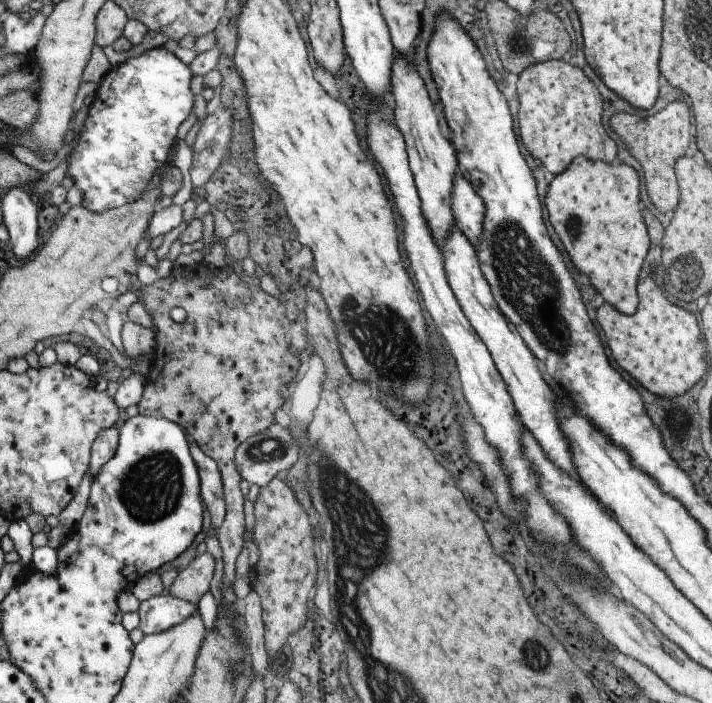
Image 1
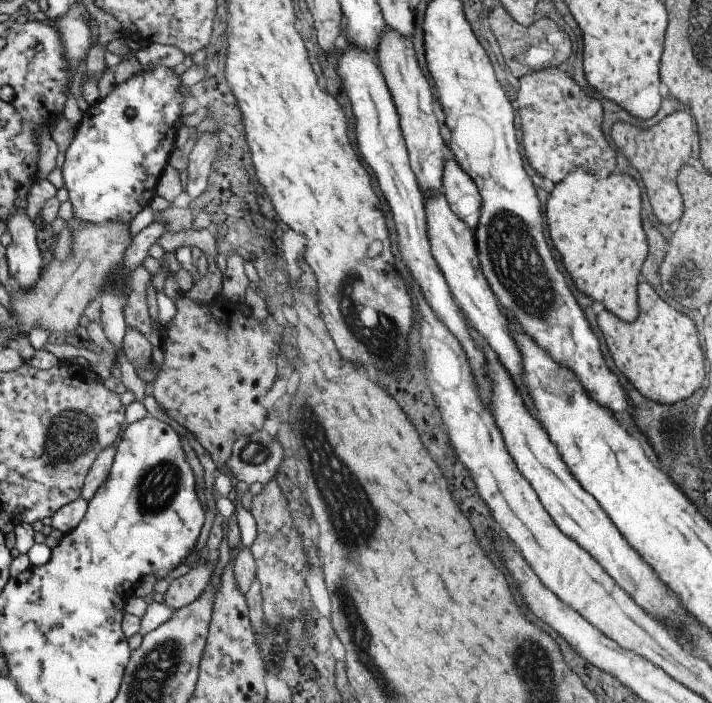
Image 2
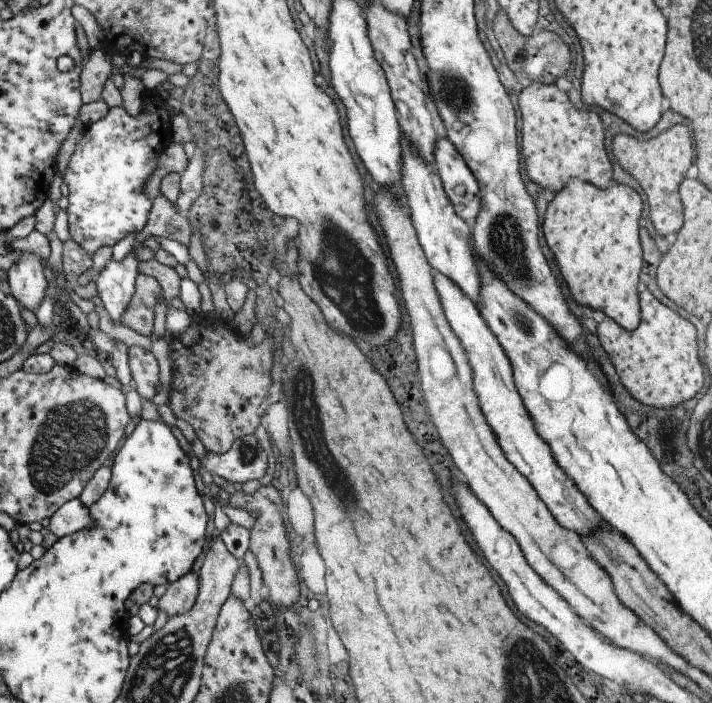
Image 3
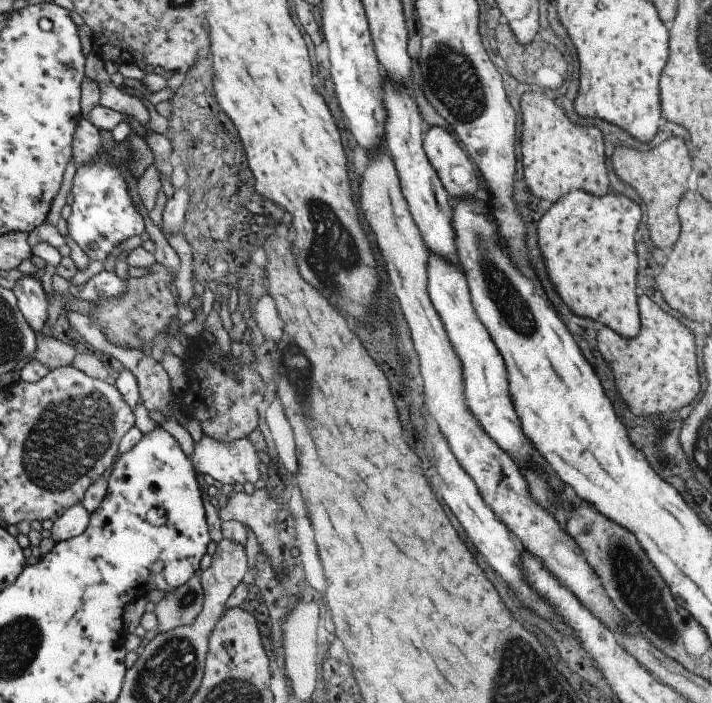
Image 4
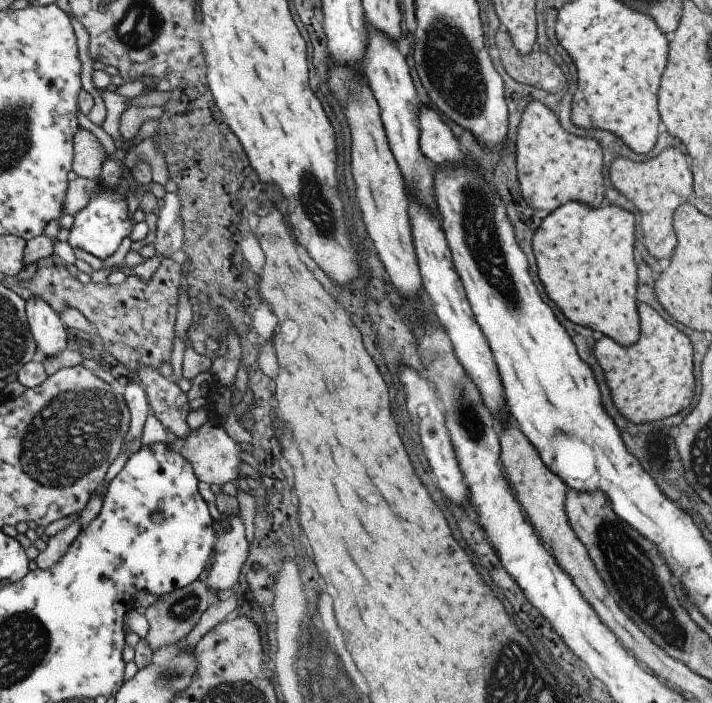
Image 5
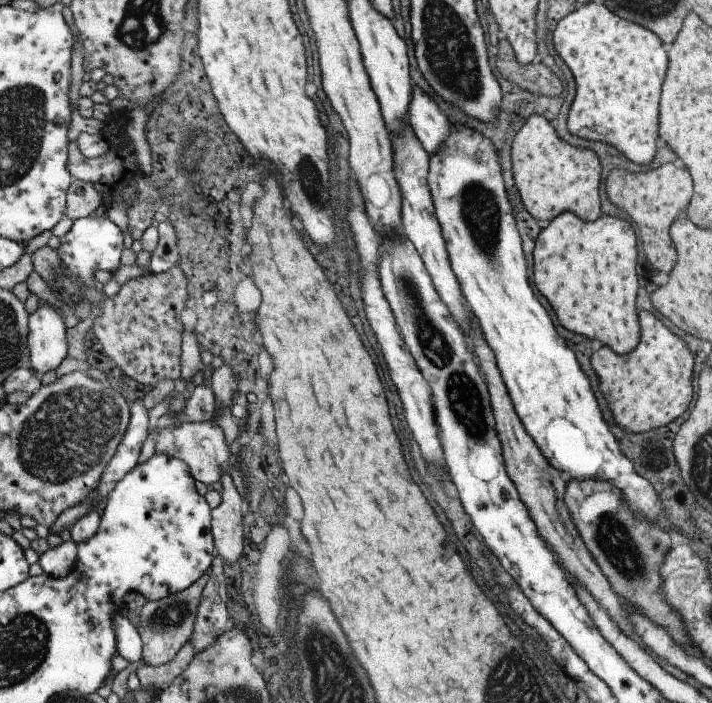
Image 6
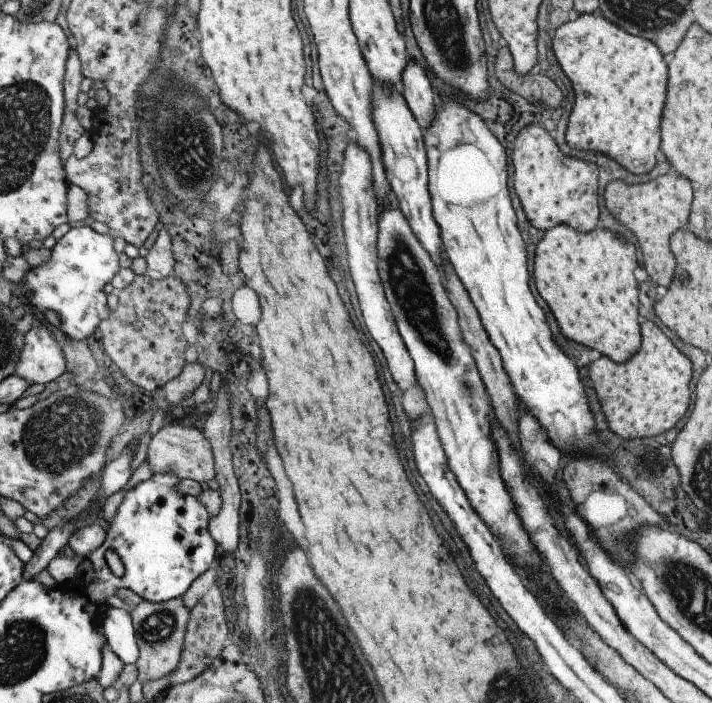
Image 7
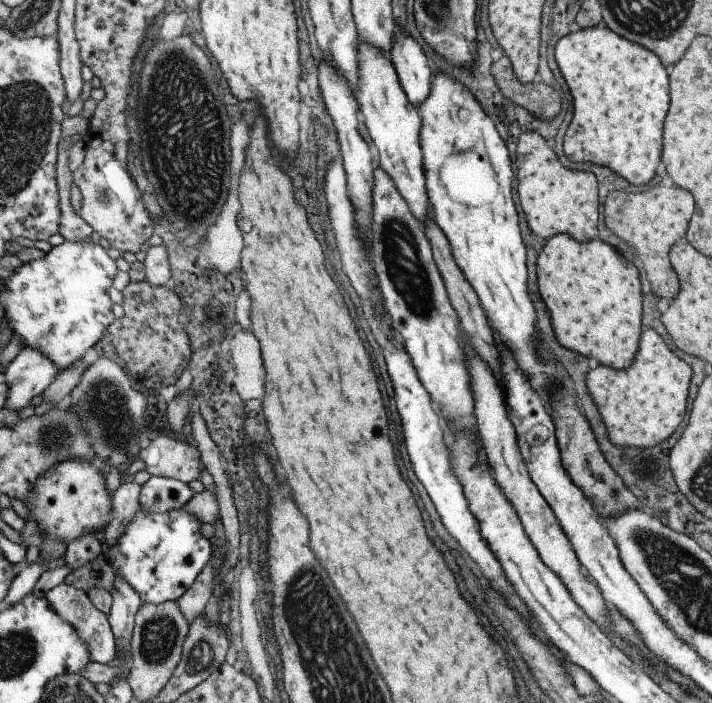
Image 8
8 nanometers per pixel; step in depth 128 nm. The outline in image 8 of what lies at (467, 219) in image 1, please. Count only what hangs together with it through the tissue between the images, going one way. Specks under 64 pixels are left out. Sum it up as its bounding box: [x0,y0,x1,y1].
[389,27,431,108]

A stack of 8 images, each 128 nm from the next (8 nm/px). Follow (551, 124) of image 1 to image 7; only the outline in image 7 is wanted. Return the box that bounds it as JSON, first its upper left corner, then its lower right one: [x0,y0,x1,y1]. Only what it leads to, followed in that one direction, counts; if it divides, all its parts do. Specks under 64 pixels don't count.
[513,123,599,232]

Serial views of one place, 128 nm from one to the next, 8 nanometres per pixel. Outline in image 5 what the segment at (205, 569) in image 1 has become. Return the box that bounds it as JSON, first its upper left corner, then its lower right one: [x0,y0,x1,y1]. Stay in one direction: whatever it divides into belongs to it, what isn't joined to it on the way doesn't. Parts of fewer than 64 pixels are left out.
[144,579,209,651]

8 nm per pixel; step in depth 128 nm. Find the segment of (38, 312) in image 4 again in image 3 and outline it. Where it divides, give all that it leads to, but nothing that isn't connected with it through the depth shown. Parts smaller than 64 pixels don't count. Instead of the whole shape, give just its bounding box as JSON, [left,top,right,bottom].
[6,252,47,313]

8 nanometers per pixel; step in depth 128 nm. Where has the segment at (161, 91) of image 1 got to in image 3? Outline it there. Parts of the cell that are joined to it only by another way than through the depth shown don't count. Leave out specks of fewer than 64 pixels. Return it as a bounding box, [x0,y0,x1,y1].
[62,95,171,255]

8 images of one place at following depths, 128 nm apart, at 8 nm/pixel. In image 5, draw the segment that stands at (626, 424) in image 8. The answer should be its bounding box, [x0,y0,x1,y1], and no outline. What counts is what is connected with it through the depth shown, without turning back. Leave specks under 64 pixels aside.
[593,303,695,424]

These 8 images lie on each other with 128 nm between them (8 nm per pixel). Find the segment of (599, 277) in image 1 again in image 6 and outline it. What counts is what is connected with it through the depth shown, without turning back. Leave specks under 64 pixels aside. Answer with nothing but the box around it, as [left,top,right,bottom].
[529,212,639,354]

